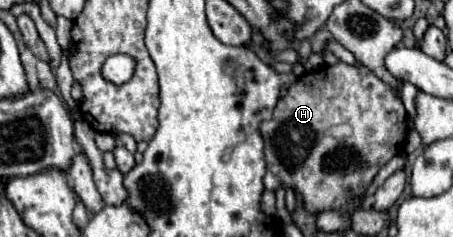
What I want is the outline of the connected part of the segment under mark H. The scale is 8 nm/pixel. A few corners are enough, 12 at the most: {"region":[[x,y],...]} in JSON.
{"region":[[346,62],[296,78],[260,124],[264,186],[306,210],[400,150],[396,90]]}

